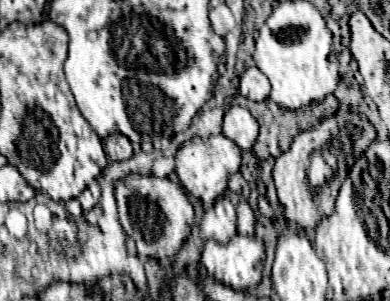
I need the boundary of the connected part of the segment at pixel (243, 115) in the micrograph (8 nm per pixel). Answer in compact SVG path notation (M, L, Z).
M232 105L226 115L224 115L224 125L222 125L222 133L234 141L242 151L252 151L256 139L258 139L258 121L254 119L254 115L240 107L240 105Z

